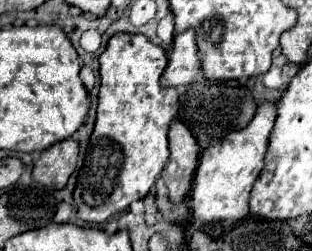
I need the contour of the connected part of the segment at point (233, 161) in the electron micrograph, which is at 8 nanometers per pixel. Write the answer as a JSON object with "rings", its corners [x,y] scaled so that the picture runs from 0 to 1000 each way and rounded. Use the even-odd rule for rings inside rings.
{"rings":[[[891,402],[872,410],[840,410],[827,418],[827,442],[801,498],[769,522],[744,522],[724,546],[712,546],[692,578],[673,578],[647,618],[641,618],[641,657],[622,705],[622,753],[615,753],[615,857],[622,873],[641,880],[718,880],[718,873],[782,873],[795,857],[795,785],[808,761],[808,737],[821,705],[833,697],[846,665],[846,625],[859,594],[859,538],[872,530],[872,498],[885,490],[885,418]]]}

